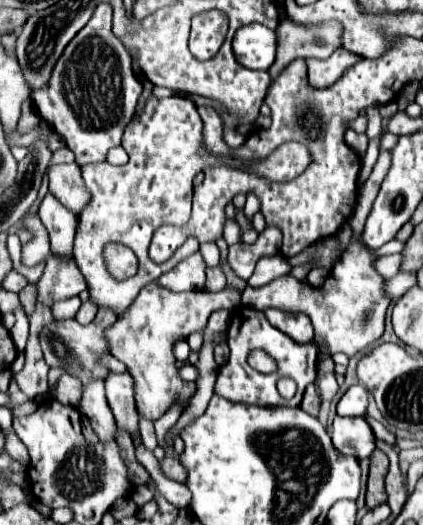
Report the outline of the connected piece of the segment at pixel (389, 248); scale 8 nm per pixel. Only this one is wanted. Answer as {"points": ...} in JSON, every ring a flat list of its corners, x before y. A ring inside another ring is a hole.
{"points":[[393,239,390,242,387,242,382,247,372,252,376,255,389,255,395,253,401,253,404,249,405,242,400,242,399,240]]}

